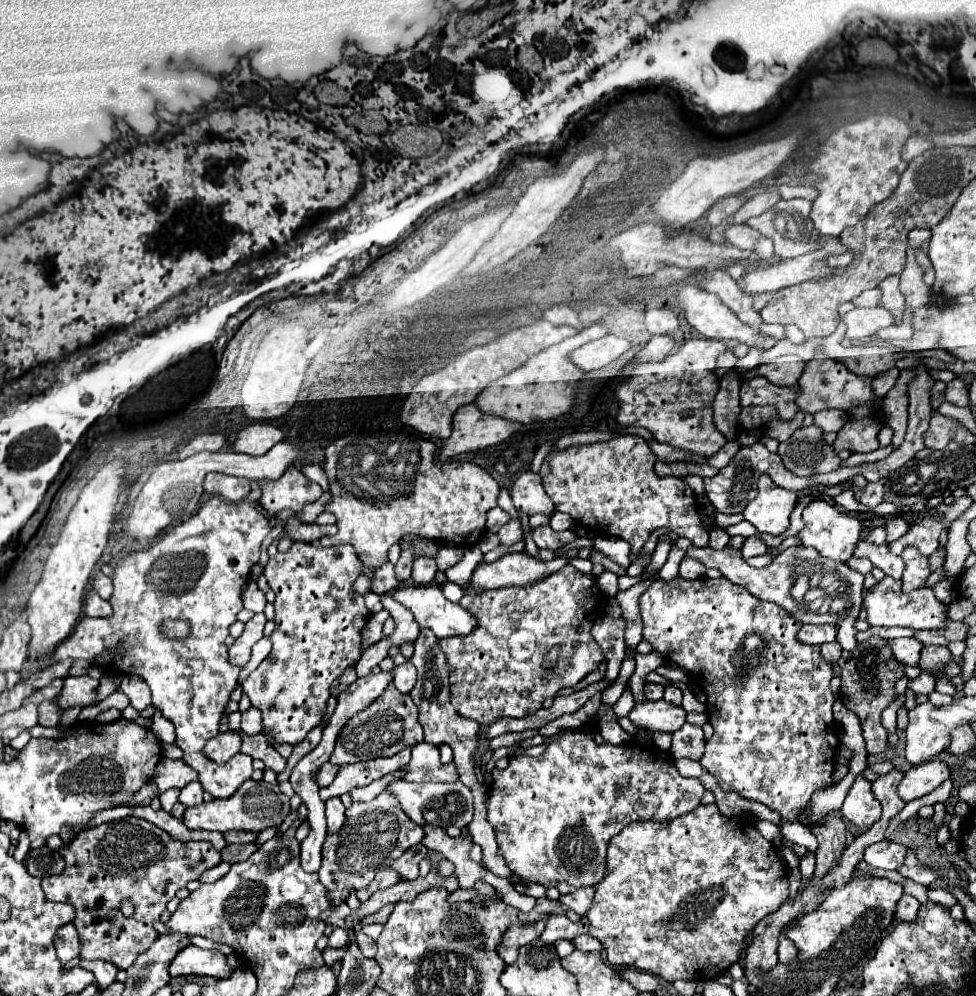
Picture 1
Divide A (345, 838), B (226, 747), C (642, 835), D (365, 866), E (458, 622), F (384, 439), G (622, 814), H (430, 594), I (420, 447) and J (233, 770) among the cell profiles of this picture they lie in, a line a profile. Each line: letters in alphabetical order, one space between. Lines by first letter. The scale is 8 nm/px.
A D
B
C
E H
F I
G
J

